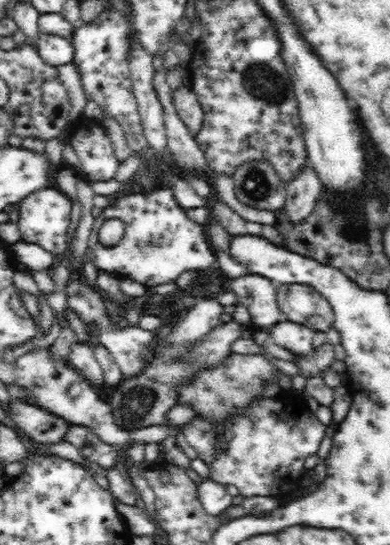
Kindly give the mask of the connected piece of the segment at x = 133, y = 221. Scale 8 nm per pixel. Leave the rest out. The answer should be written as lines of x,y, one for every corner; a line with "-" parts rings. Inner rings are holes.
157,188
155,192
151,193
128,193
123,194
122,196
118,196
115,199
114,204
112,204
110,207
105,207
102,209
101,214
99,217
95,217
94,226
91,231
91,234
89,236
88,240
88,259
93,263
93,266
96,266
98,269
107,271
109,273
112,273
120,278
125,278
126,280
131,279
135,282
139,282
139,284
142,284
146,287
153,287
153,286
159,286
161,287
164,284
167,284
168,282
175,282
177,278
179,278
179,275
186,271
186,270
203,270
206,268
209,268
213,262
216,261
216,256
213,251
213,246
210,243
210,239
208,237
206,226
201,226
199,224
196,224
195,222
192,222
189,219
189,216
185,213
186,209
179,206
179,203
175,202
175,197
173,197
173,189
169,188
-
110,219
119,219
123,221
123,225
125,225
124,235
123,238
115,245
115,246
105,246
99,242
99,228

